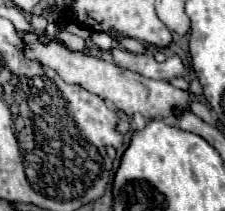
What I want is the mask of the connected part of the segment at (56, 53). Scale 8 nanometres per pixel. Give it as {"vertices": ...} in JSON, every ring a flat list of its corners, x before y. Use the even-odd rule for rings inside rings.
{"vertices":[[49,22,43,34,39,34,39,32,17,32,19,38,25,44,23,54,29,60,35,60,35,62,39,62,43,66,53,68,67,84,79,84,85,90,101,96,107,104,113,104,115,110,121,110,127,116,133,116,135,112,141,112,143,116,161,116,161,118,165,118,165,116,171,116,173,106,179,106,179,108,187,106,187,102,189,102,187,92,171,86,165,80,151,80,151,78,141,76,139,72,119,68,113,62,105,62,105,60,95,58,91,54,71,50,59,38,59,32,61,32,61,28,55,22],[41,38,47,38,47,42,43,42]]}

